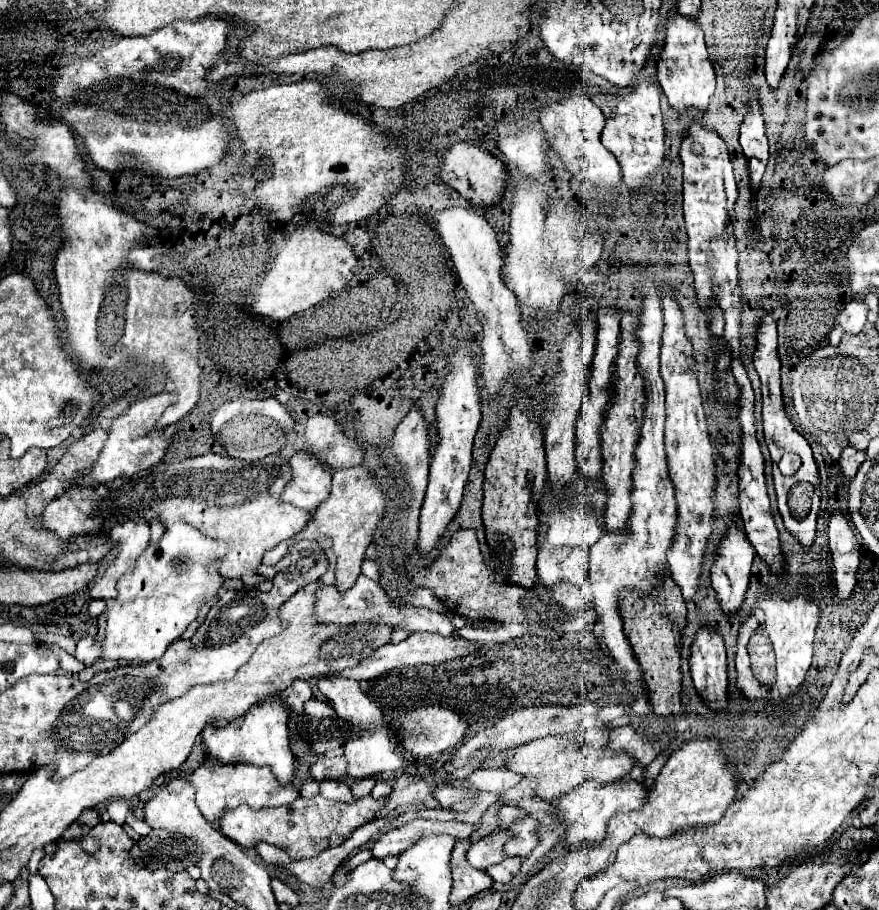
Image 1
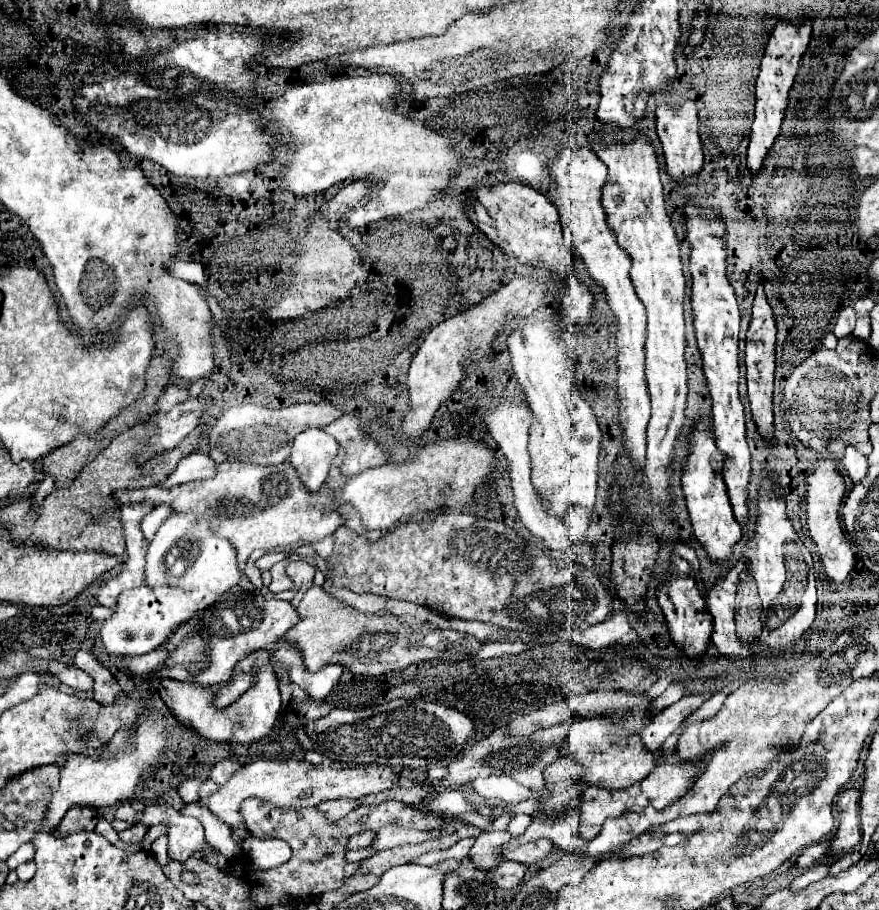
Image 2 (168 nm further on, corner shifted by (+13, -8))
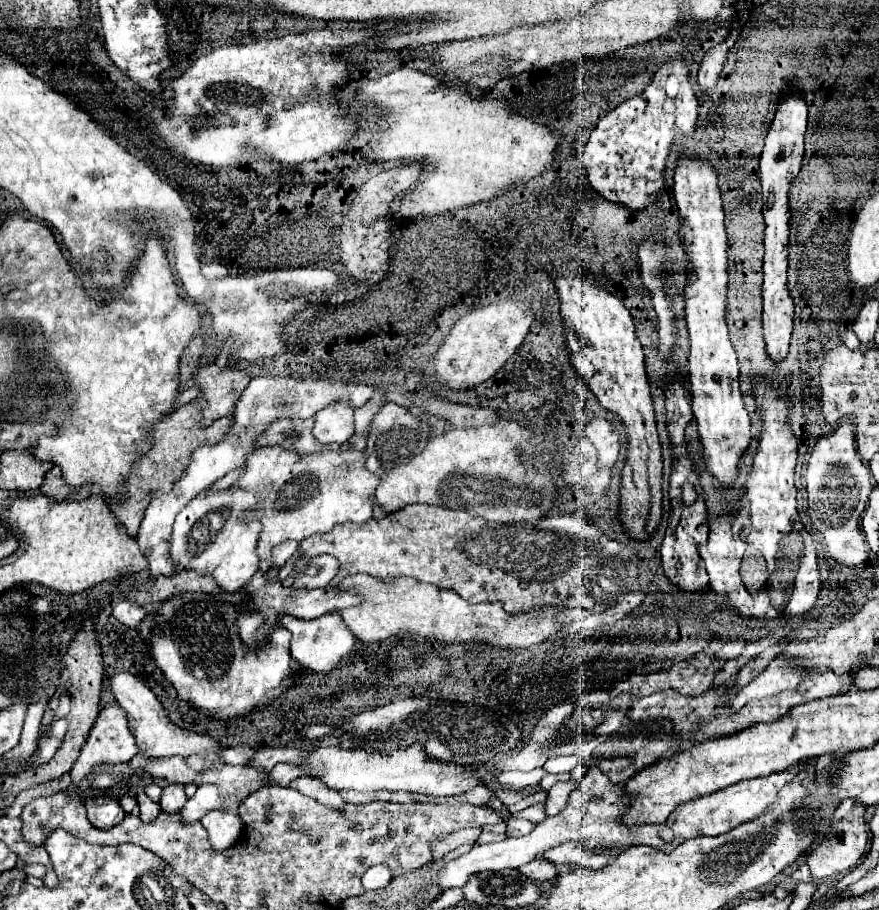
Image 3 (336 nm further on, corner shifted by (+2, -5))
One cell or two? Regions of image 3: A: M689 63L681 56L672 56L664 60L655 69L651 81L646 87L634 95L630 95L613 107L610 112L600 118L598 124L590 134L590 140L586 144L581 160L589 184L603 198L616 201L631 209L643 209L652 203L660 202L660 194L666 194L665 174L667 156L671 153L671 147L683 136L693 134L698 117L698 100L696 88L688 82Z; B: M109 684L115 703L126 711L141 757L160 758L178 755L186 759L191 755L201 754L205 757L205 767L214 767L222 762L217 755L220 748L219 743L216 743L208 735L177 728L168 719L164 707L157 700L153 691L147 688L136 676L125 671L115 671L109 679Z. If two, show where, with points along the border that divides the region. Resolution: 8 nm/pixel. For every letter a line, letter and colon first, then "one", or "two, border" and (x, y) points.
A: one
B: one

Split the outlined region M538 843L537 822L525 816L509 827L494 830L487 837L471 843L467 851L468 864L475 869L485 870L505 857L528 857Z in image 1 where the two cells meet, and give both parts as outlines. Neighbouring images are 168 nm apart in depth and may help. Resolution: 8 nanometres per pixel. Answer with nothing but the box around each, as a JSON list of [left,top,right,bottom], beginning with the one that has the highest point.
[[503,816,538,858],[467,828,511,870]]

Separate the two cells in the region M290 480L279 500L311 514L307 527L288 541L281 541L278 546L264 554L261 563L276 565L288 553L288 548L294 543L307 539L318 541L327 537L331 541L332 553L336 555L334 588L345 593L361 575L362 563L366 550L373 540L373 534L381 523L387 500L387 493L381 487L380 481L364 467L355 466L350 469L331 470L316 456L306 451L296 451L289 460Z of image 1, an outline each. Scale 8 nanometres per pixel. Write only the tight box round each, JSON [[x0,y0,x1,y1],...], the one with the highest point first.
[[279,451,331,515],[261,466,387,593]]

